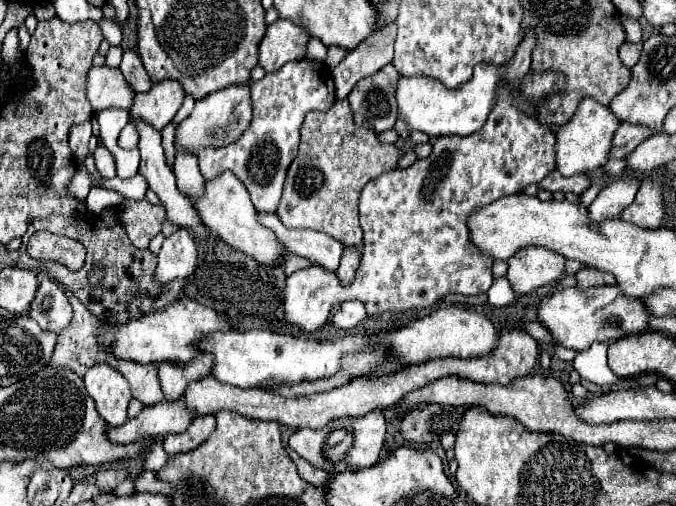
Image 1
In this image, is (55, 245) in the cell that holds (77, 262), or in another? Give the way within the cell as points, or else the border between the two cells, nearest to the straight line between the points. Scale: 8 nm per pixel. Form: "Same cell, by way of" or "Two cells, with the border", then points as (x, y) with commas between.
Same cell, by way of (65, 254)

